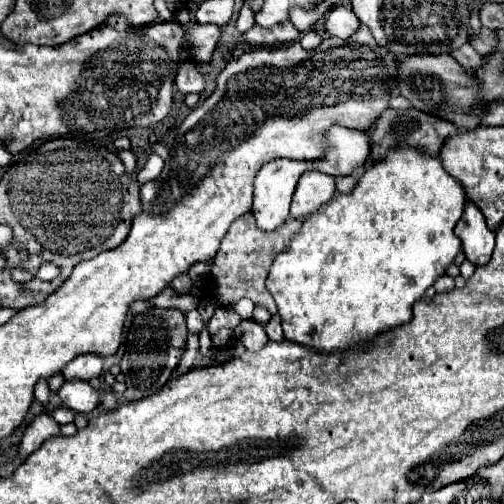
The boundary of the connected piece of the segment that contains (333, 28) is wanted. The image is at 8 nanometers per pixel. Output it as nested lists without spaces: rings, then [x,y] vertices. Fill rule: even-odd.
[[[336,6],[326,16],[324,28],[326,28],[328,36],[336,36],[336,38],[346,40],[348,36],[352,36],[360,28],[360,24],[358,24],[358,18],[354,16],[354,12],[348,6]]]

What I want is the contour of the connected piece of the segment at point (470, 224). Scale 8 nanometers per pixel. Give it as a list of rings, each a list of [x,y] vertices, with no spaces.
[[[474,202],[466,204],[464,216],[456,224],[456,234],[464,244],[466,260],[474,266],[488,264],[494,250],[494,232],[486,226],[486,220]]]

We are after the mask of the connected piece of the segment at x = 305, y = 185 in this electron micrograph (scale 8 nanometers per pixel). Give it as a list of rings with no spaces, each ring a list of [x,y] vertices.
[[[304,172],[292,198],[290,218],[296,218],[296,220],[306,218],[322,204],[326,204],[334,194],[336,194],[336,188],[334,188],[332,176],[326,176],[322,172]]]

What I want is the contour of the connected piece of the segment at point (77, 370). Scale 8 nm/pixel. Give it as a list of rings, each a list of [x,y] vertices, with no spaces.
[[[80,354],[76,356],[72,362],[68,362],[68,366],[62,370],[66,380],[92,380],[96,376],[102,374],[104,368],[104,360],[100,354]]]

